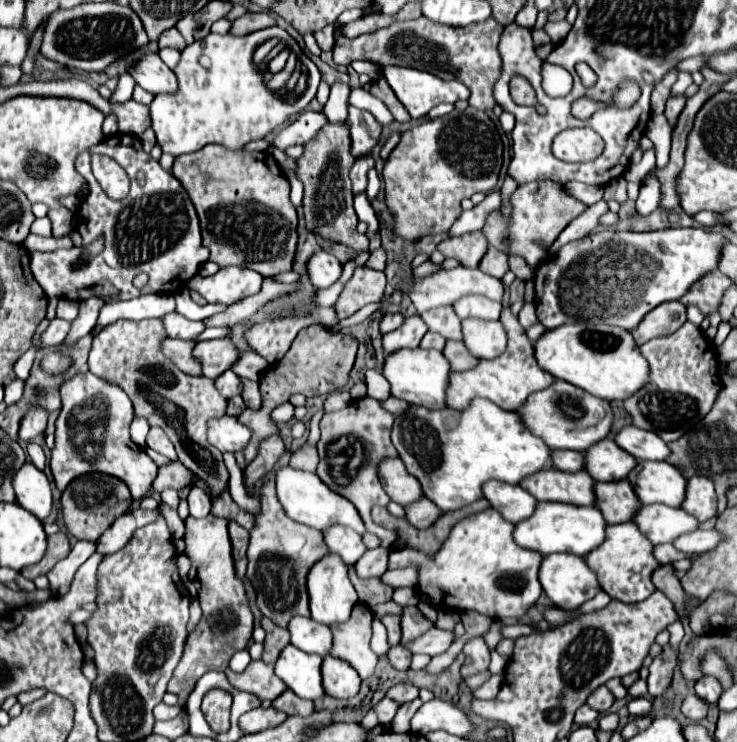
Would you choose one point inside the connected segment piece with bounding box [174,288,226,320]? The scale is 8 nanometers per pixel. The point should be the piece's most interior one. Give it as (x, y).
(184, 305)

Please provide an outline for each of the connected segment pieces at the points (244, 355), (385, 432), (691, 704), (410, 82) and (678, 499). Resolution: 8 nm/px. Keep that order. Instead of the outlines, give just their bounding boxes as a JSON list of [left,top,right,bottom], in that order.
[[232,350,268,380],[318,398,398,548],[682,696,708,722],[382,66,470,120],[628,462,686,508]]

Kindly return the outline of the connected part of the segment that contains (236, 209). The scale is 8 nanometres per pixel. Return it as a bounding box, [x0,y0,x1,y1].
[172,144,298,278]

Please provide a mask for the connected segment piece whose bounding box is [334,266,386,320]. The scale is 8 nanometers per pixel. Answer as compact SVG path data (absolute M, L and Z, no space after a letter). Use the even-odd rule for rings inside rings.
M356 266L352 278L344 284L334 304L338 320L352 316L370 302L378 302L384 294L384 286L386 286L384 272L372 270L368 266Z

